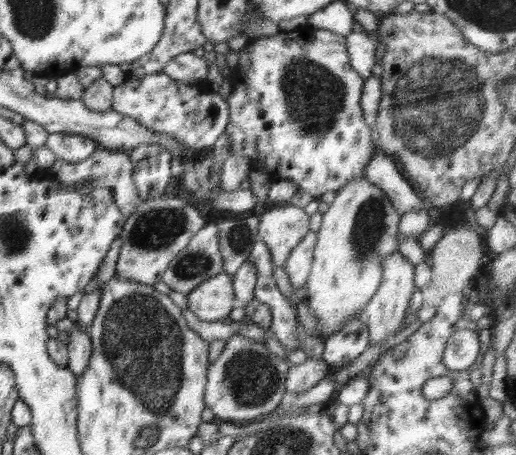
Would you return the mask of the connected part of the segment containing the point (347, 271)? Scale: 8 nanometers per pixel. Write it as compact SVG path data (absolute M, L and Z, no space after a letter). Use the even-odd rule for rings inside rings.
M366 177L353 178L341 190L337 190L334 202L322 215L323 222L316 233L311 271L304 287L307 290L305 297L309 302L309 314L321 328L321 334L316 337L325 343L347 324L347 320L357 310L361 311L375 294L382 280L383 260L393 252L398 252L398 225L401 215L390 204L383 190Z

